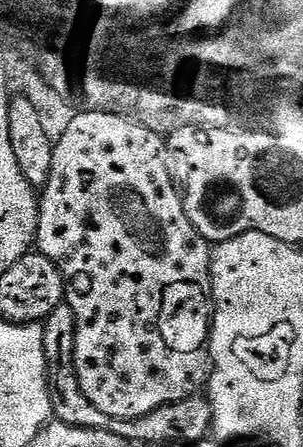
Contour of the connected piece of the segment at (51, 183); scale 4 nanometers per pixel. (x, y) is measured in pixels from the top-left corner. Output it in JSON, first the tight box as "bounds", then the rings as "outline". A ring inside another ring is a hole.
{"bounds":[35,110,213,418],"outline":[[[83,110],[76,113],[75,119],[66,129],[65,134],[60,139],[54,141],[53,164],[49,168],[49,180],[41,187],[41,193],[38,195],[39,200],[39,219],[37,220],[37,232],[35,233],[35,246],[38,253],[44,254],[49,260],[53,260],[63,273],[65,283],[65,305],[71,310],[75,317],[75,343],[69,350],[69,362],[75,365],[75,378],[79,381],[79,390],[88,398],[90,405],[99,409],[101,412],[108,414],[113,418],[140,418],[157,408],[161,408],[170,402],[180,402],[191,397],[192,394],[200,393],[204,389],[205,383],[209,377],[209,335],[211,332],[211,320],[213,317],[213,299],[209,293],[209,271],[211,268],[211,251],[207,239],[202,238],[195,231],[189,216],[183,207],[183,198],[179,192],[175,181],[171,178],[170,172],[167,171],[165,161],[165,142],[157,132],[149,132],[149,128],[141,128],[141,124],[133,124],[133,120],[125,120],[121,116],[113,116],[109,112],[93,112],[92,110]]]}

